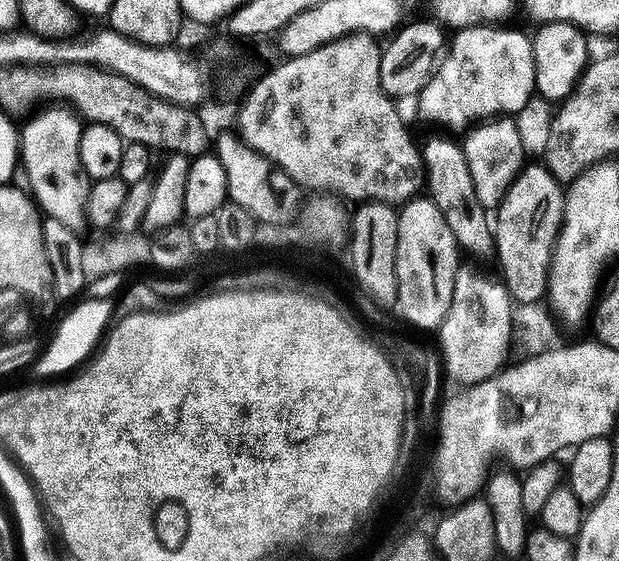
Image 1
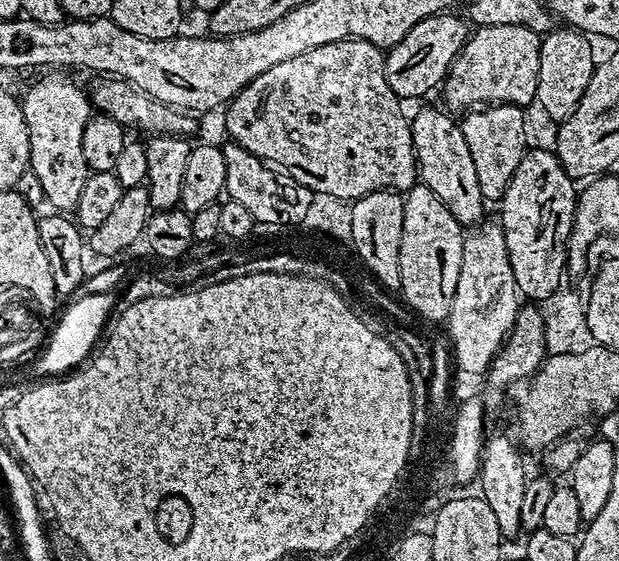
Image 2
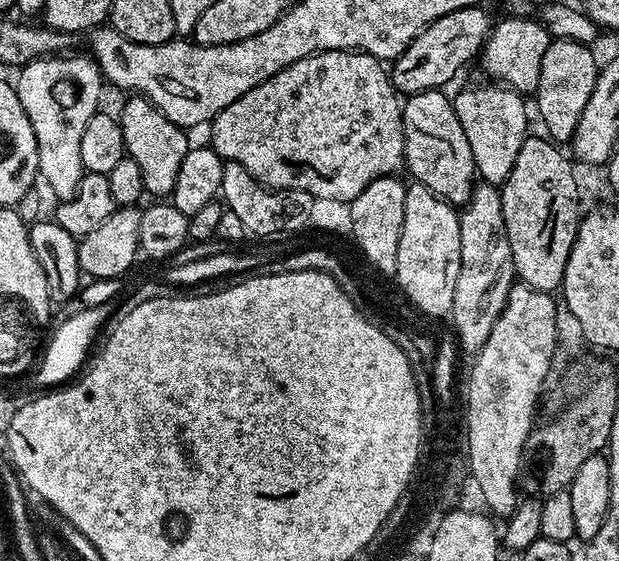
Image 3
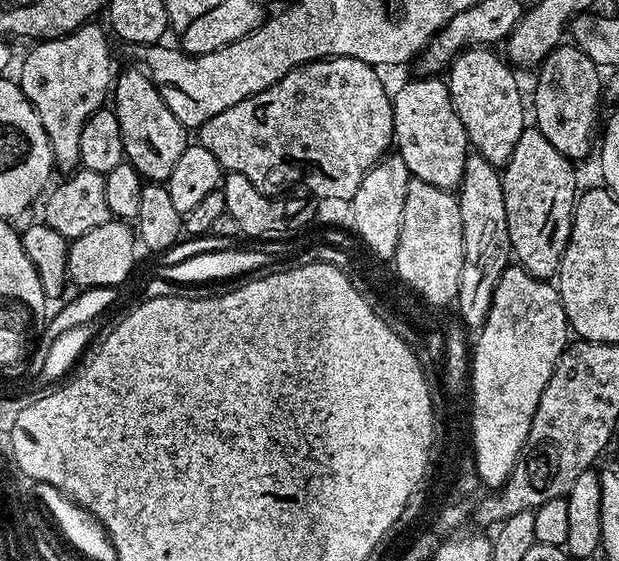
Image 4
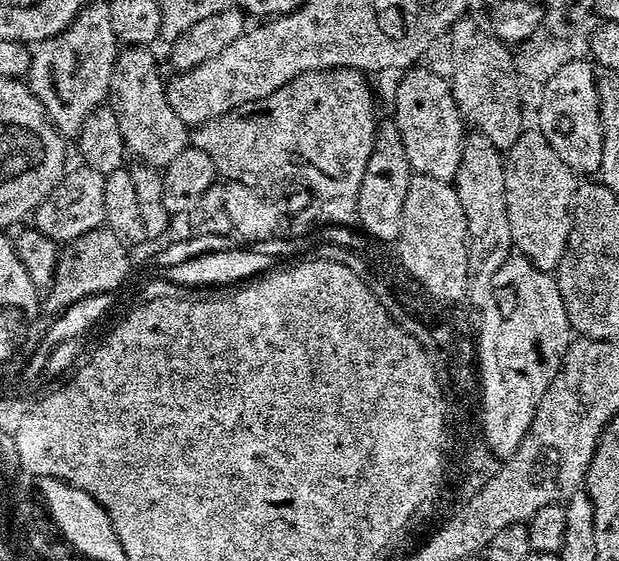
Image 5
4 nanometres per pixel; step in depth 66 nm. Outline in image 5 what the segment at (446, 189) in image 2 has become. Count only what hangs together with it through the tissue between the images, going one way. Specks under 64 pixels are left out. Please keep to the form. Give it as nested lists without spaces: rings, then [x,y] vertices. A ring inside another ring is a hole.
[[[413,66],[403,73],[396,88],[396,120],[406,158],[413,173],[449,182],[455,181],[458,162],[466,135],[466,124],[462,119],[456,100],[452,96],[452,85],[428,68]]]

